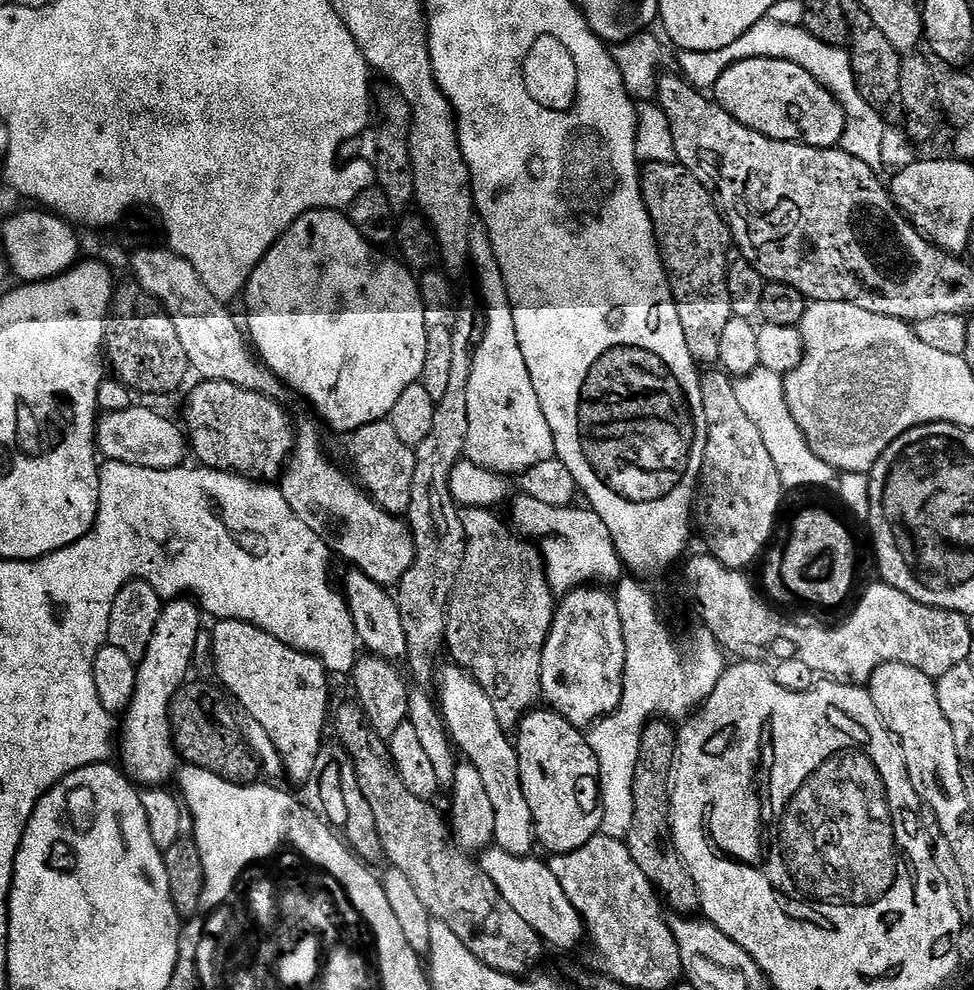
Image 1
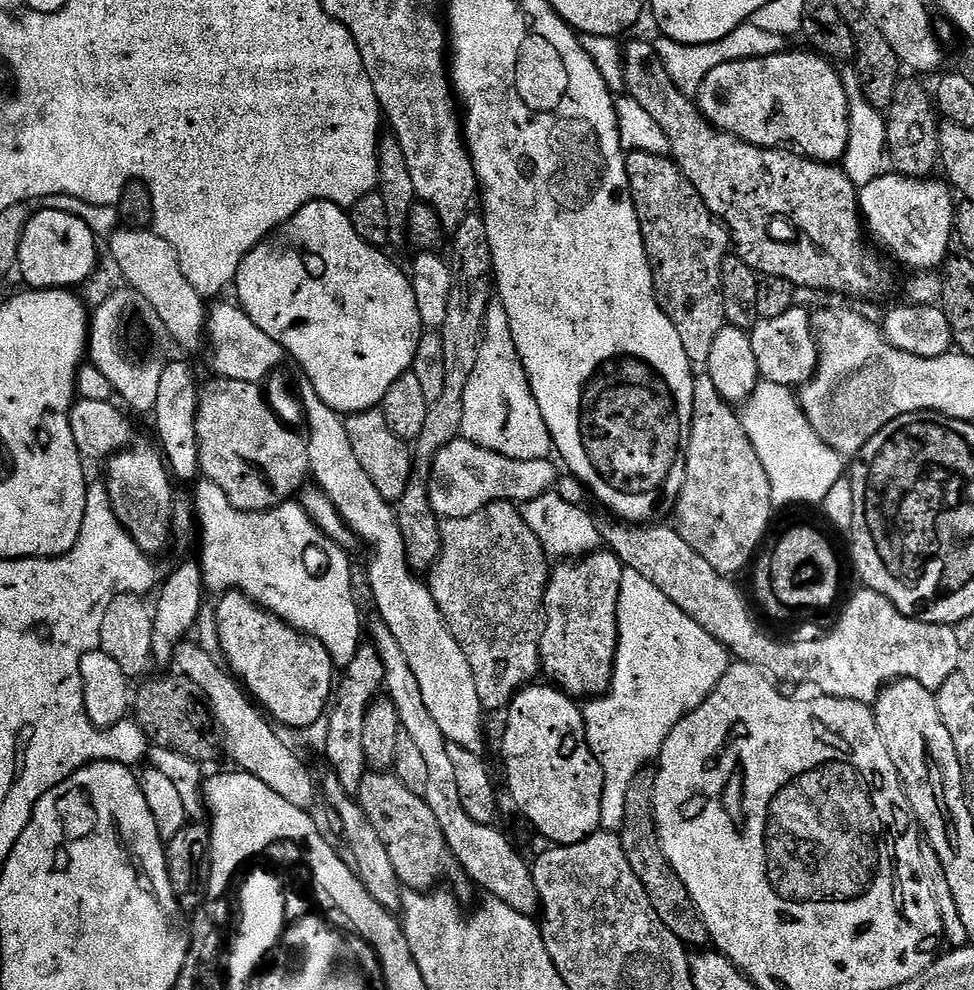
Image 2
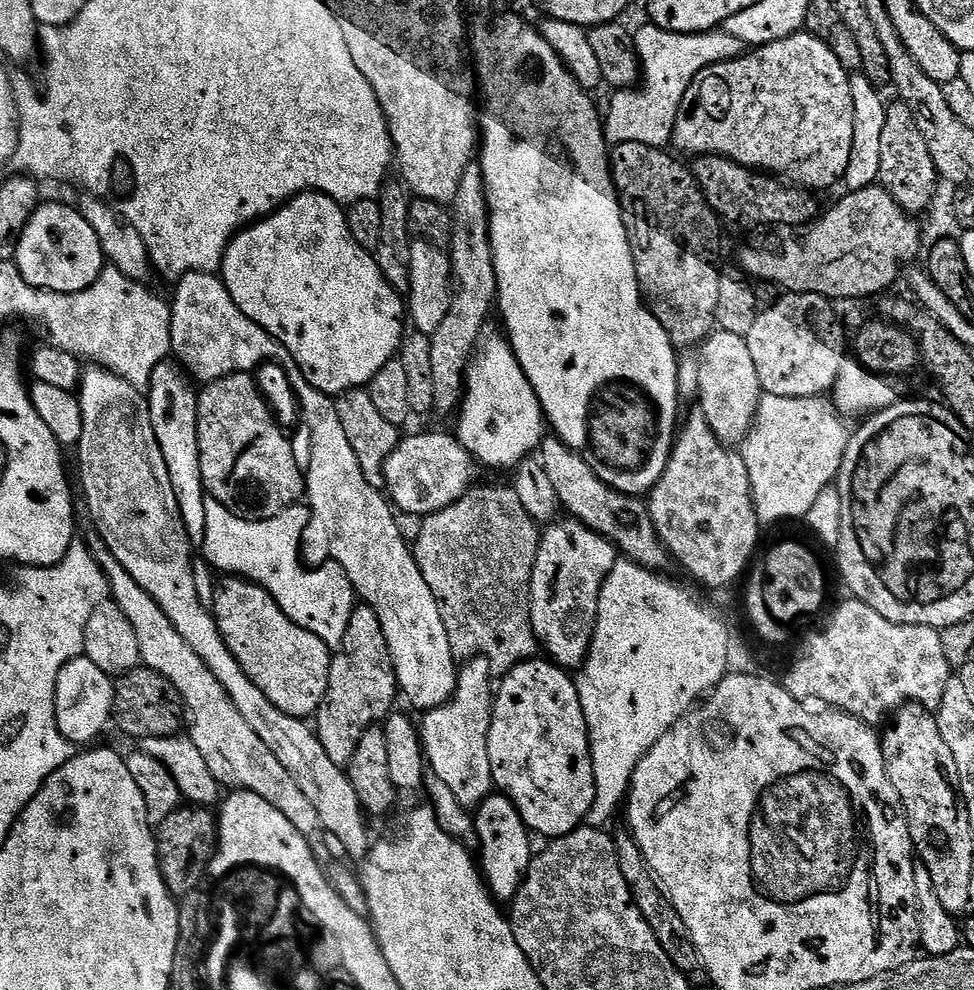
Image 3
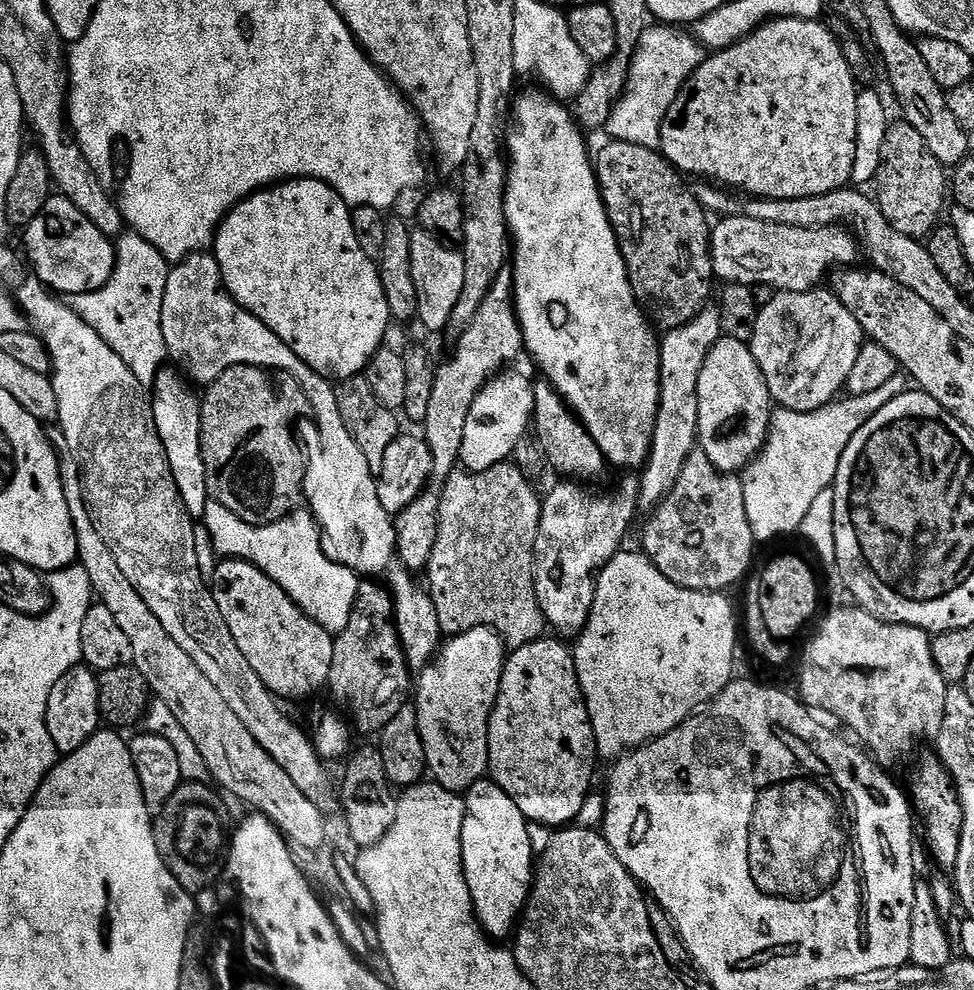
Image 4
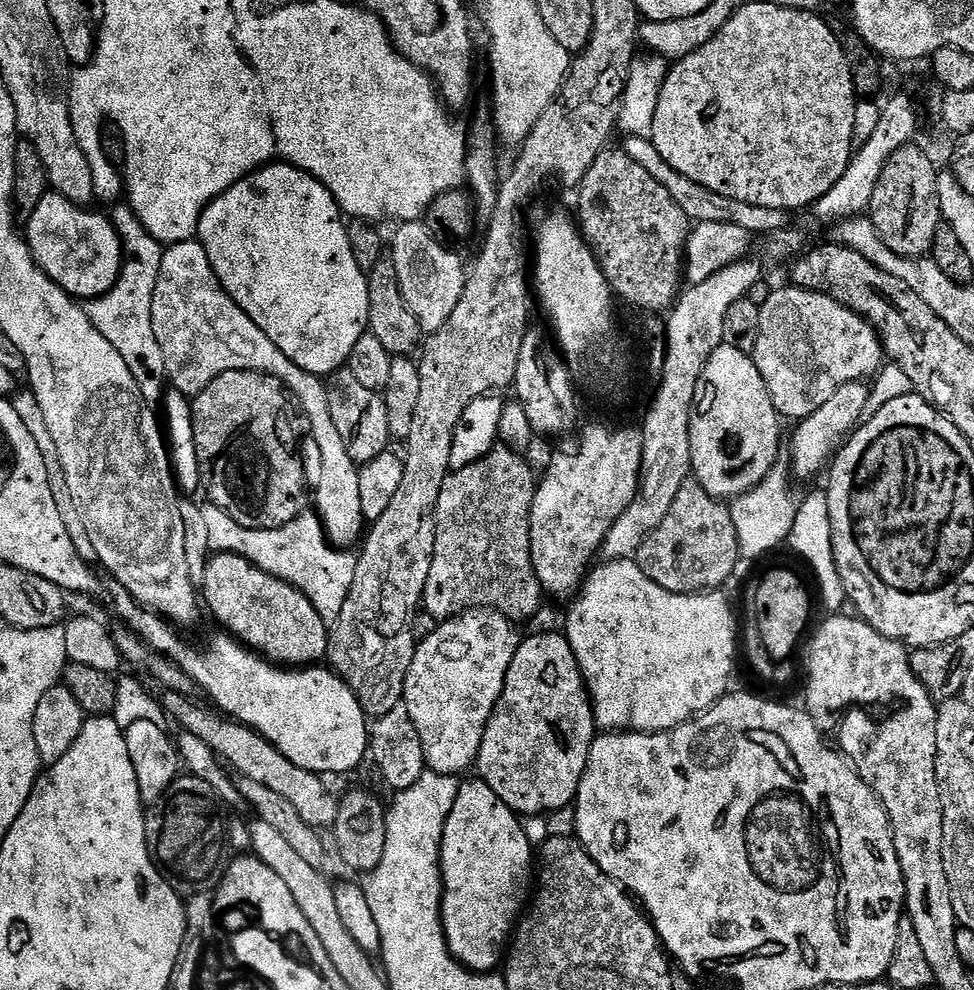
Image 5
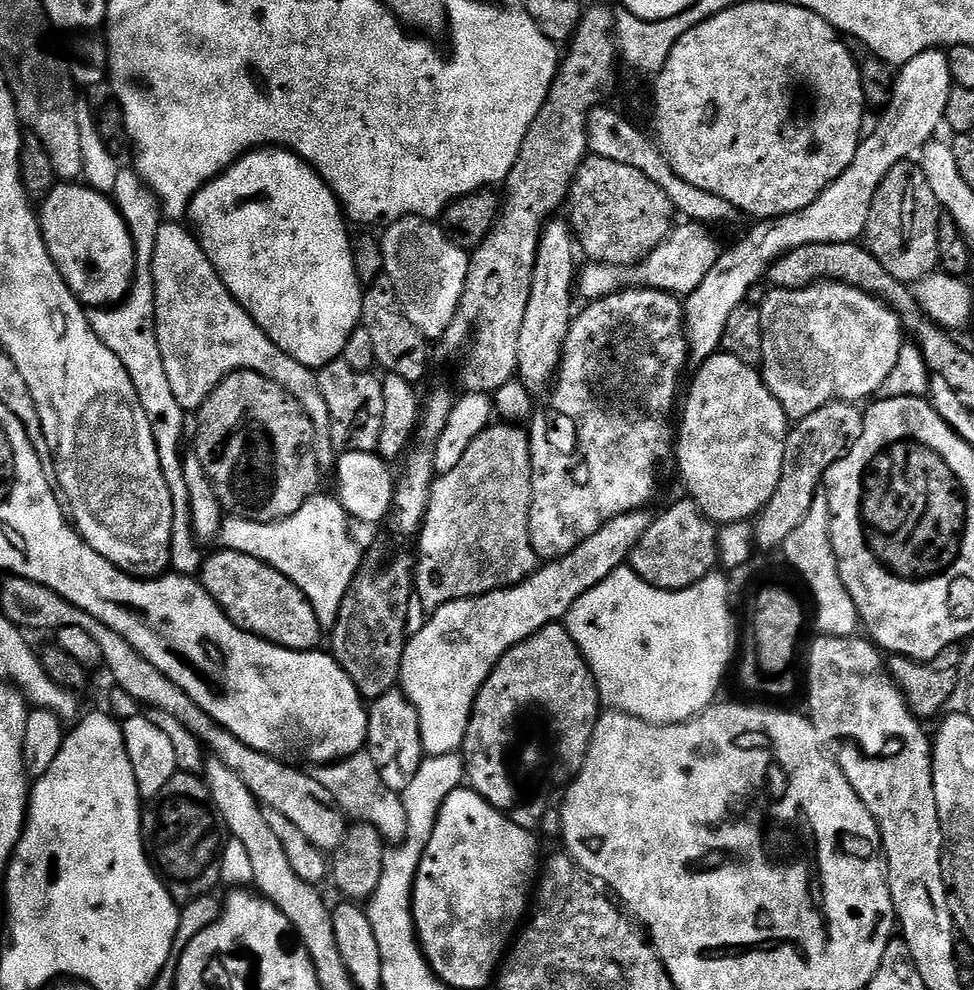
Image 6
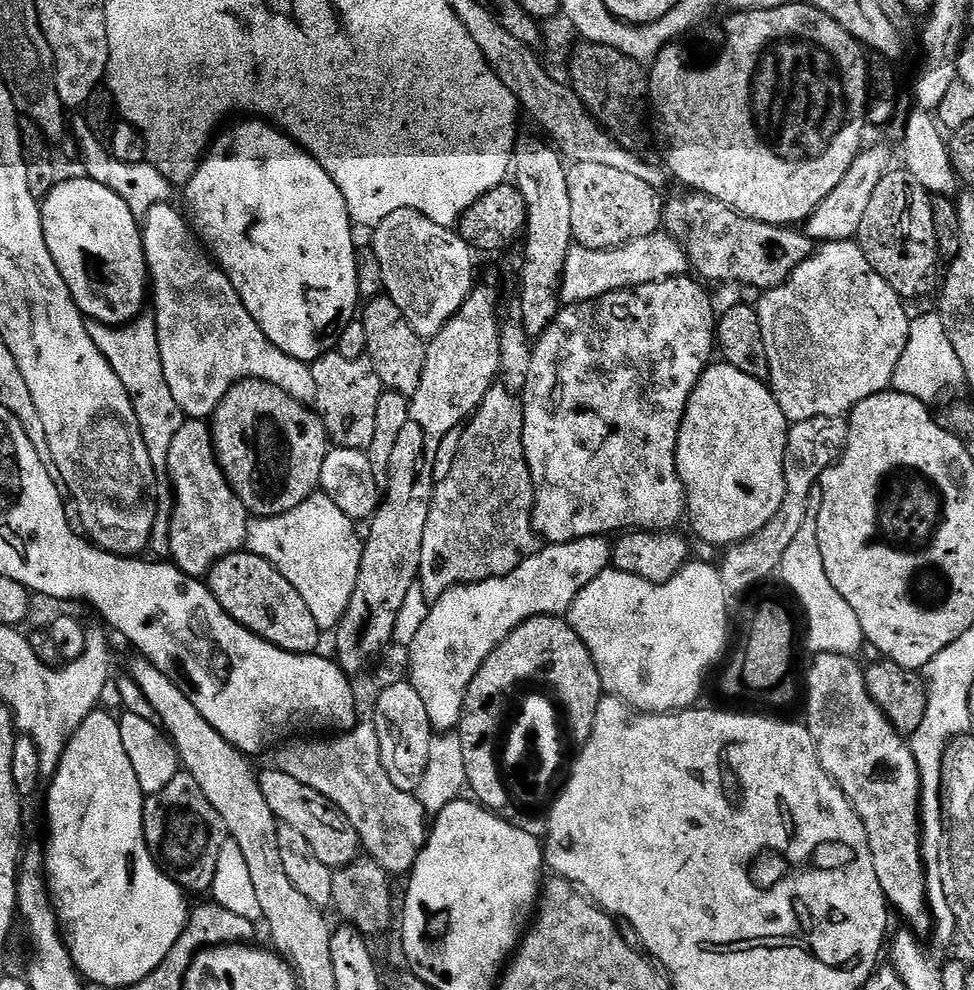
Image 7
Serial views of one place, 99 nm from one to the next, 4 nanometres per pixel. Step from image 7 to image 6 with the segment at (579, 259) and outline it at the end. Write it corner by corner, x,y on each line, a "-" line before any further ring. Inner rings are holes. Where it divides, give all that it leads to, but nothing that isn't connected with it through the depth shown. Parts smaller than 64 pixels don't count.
684,222
673,227
668,237
656,247
639,264
631,268
619,268
613,264
588,262
578,272
578,296
581,301
591,302
613,296
615,292
625,291
629,286
657,288
660,292
670,292
674,296
686,298
698,286
702,286
702,278
710,274
714,262
718,262
722,248
716,245
709,229
703,224

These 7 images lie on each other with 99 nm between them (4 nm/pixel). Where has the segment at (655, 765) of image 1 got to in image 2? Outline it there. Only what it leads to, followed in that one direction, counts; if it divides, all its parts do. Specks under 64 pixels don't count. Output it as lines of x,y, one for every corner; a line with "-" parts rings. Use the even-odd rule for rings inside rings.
645,768
634,776
630,786
627,787
626,818
618,833
622,842
622,850
626,850
626,862
630,862
630,870
634,870
634,874
642,882
642,886
646,890
646,898
650,898
650,906
654,906
662,926
666,926
670,930
670,934
677,936
686,946
700,950
709,943
708,931
686,890
686,886
682,886
682,878
676,876
675,870
670,866
670,862
660,845
656,819
652,809
655,782
655,771

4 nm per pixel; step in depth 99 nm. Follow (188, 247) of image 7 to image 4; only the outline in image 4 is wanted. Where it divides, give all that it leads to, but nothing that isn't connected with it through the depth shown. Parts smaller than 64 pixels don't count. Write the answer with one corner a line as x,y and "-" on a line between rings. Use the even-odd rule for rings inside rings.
207,251
196,252
188,256
178,264
171,265
166,278
166,290
162,298
162,338
166,338
166,350
168,360
193,385
207,386
213,384
226,370
230,370
239,364
249,364
255,368
289,372
300,383
308,404
312,407
312,416
316,419
316,428
320,431
320,460
324,463
324,473
316,480
316,489
310,492
310,511
316,518
320,529
320,545
326,554
326,558
333,560
335,564
341,564
356,573
361,578
382,578
389,592
392,593
392,611
396,621
396,629
400,635
400,645
404,647
404,656
408,660
409,669
423,670
436,659
436,653
442,647
442,633
438,622
438,610
434,610
434,602
431,595
423,587
420,588
412,581
413,573
400,563
396,554
396,525
394,516
383,509
379,502
377,477
370,462
366,462
366,454
354,442
352,432
342,422
342,413
338,410
338,398
331,380
325,380
282,338
275,336
265,324
254,314
250,314
237,300
232,299
224,289
224,279
220,273
220,267
215,255

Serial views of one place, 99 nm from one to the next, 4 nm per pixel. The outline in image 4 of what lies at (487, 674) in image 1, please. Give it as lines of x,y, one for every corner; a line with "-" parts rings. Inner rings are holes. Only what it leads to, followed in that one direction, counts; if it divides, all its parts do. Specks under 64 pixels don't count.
505,462
498,466
490,466
490,470
481,472
469,472
457,470
448,475
448,481
442,486
440,493
440,521
438,522
438,538
434,542
434,550
428,559
426,575
428,575
427,591
434,602
434,610
438,610
438,622
440,631
445,637
451,638
460,632
471,628
492,628
504,641
509,649
521,648
530,642
541,639
546,632
546,621
542,610
538,606
536,597
536,539
538,538
538,526
540,525
541,497
536,497
532,489
533,481
524,476
522,470
513,462

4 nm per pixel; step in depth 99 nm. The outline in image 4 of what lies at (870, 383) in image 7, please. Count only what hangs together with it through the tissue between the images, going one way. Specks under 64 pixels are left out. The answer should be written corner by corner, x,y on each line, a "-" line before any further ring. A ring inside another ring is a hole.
831,290
810,292
777,292
774,302
763,305
757,314
750,347
770,390
773,401
781,408
813,412
831,404
841,395
847,379
858,359
859,351
866,343
858,318
842,306
842,302

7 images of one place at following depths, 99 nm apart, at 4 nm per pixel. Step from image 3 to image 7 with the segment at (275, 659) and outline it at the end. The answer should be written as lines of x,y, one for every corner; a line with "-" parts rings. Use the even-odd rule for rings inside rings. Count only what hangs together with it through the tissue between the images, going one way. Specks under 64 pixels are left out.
247,550
231,552
209,570
206,583
230,618
266,642
297,654
312,654
319,649
316,647
322,633
314,614
310,614
310,606
302,602
302,594
266,558

